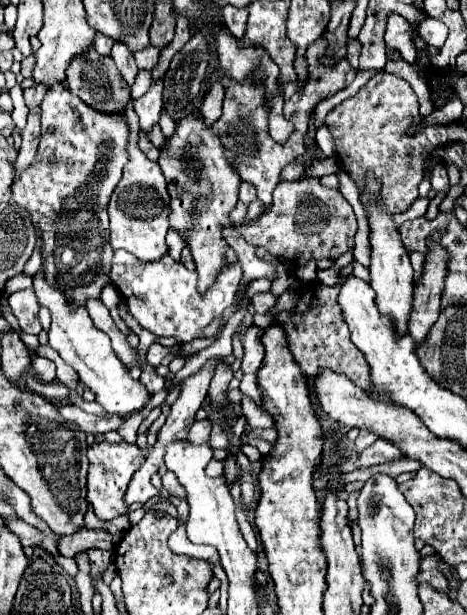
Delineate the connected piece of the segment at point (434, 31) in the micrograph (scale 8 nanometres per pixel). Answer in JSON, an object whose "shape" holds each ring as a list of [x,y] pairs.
{"shape":[[[426,17],[422,23],[420,23],[420,37],[428,43],[428,45],[434,45],[434,47],[442,47],[446,37],[448,37],[448,27],[432,17]]]}

